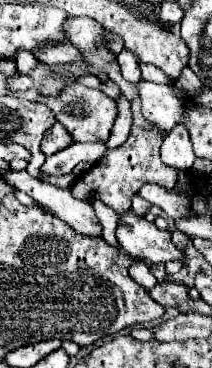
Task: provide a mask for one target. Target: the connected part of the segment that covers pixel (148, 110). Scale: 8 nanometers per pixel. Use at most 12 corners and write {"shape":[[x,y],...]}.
{"shape":[[140,80],[142,116],[166,136],[182,116],[184,94]]}

